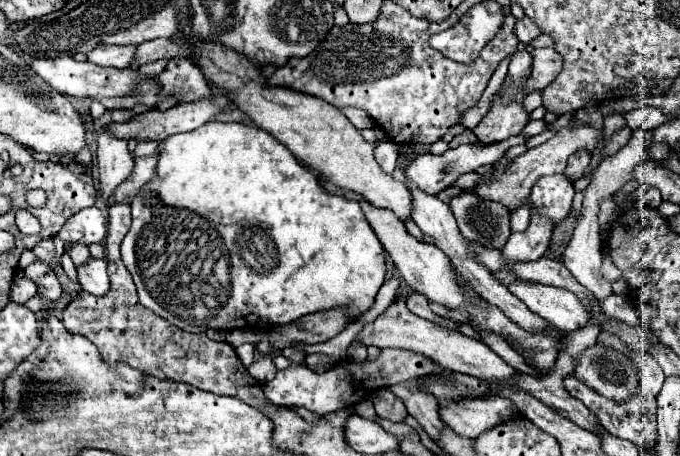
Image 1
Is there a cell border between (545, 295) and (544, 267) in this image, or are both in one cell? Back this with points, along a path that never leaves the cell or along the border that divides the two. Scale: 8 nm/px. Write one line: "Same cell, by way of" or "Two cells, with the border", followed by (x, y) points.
Two cells, with the border (518, 279), (570, 290), (579, 299), (579, 302), (586, 307), (587, 312), (591, 316)

